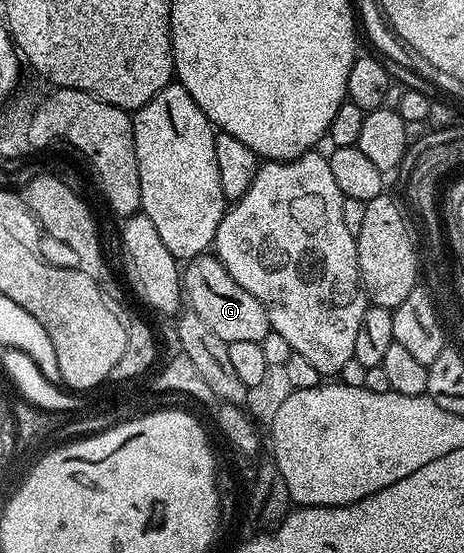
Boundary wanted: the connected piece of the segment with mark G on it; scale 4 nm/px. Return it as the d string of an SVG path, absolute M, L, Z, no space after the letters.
M210 252L202 253L200 257L186 262L181 273L181 293L189 304L190 312L201 315L205 323L216 335L226 341L249 339L250 341L266 342L272 336L269 315L262 301L253 299L233 275L221 264L219 258Z

